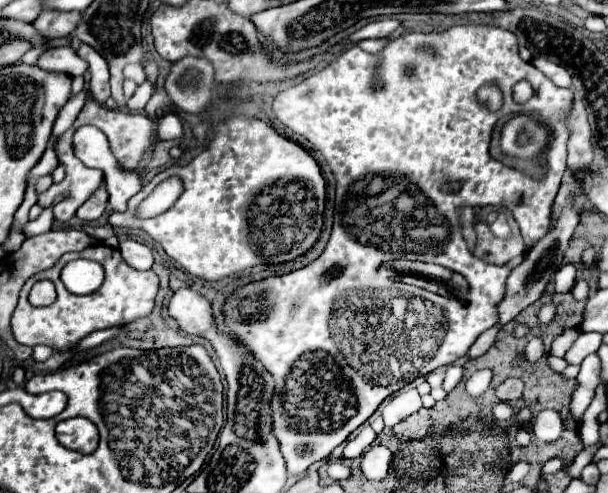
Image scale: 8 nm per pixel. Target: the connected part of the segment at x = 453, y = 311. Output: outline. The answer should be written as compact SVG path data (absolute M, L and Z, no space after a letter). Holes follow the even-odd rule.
M455 25L441 33L411 31L389 43L381 59L353 45L325 69L277 95L273 103L277 119L293 133L311 141L323 153L337 179L333 233L325 253L317 261L289 275L273 277L259 285L251 283L251 293L267 293L267 301L263 297L243 297L243 301L235 301L235 313L227 313L225 305L224 331L239 339L253 355L261 353L257 359L275 377L275 395L271 401L273 433L279 439L289 475L303 475L311 463L327 459L337 445L373 415L385 397L441 365L455 363L483 331L495 325L497 303L505 293L507 275L521 263L521 257L497 267L471 255L461 235L459 207L507 207L527 247L533 247L549 231L551 205L565 171L563 159L569 137L565 117L571 111L573 91L557 87L539 69L525 63L517 47L517 37L495 25ZM421 45L431 45L435 55L423 53ZM377 65L381 65L381 91L371 87L371 75ZM521 79L531 83L535 91L527 103L517 103L513 99L513 85ZM495 81L501 83L505 93L505 103L497 113L479 103L475 95L483 83ZM509 113L535 113L541 115L543 121L559 121L559 141L551 143L553 149L555 143L559 143L559 153L555 155L555 151L549 151L545 181L535 181L489 155L493 121ZM447 181L463 183L463 195L461 191L445 191L443 185ZM399 257L429 261L463 273L465 279L469 277L469 303L439 297L423 289L379 289L377 269L381 263ZM311 351L329 355L305 355Z

